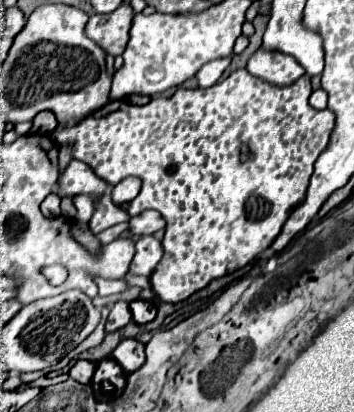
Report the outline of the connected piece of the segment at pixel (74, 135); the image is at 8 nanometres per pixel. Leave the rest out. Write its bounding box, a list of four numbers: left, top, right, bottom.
[52,70,334,302]

